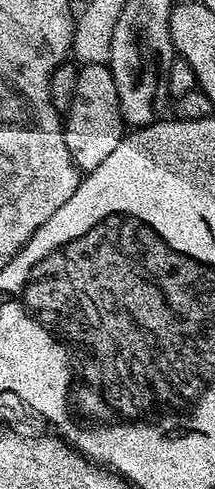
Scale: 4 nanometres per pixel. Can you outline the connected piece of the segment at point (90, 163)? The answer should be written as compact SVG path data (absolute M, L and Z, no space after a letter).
M83 65L77 71L75 99L66 114L64 143L70 152L71 160L82 172L98 168L121 142L126 124L121 116L117 84L111 67L102 65Z

